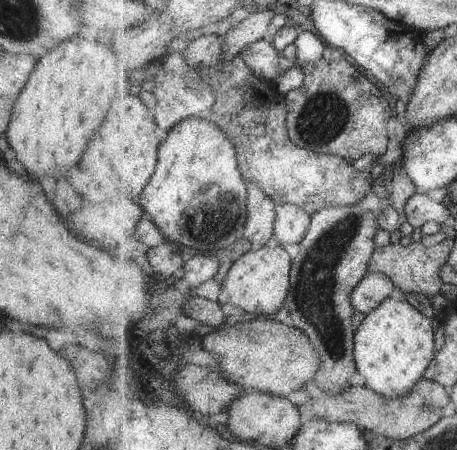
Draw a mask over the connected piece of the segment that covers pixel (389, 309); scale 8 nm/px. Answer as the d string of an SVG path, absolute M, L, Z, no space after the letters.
M371 273L356 288L352 301L356 311L366 315L355 335L355 360L357 370L364 377L367 387L388 399L408 397L425 379L426 372L439 354L436 350L434 317L428 317L415 308L405 297L399 295L395 281L385 273Z

